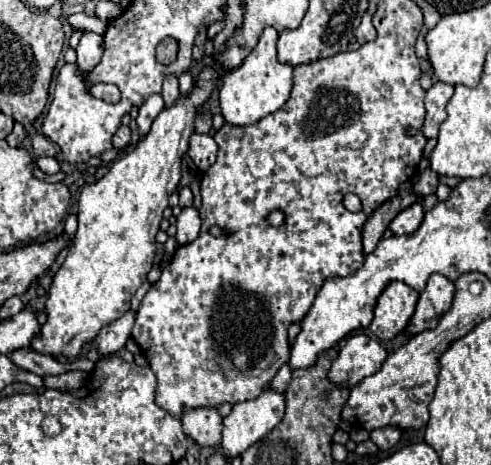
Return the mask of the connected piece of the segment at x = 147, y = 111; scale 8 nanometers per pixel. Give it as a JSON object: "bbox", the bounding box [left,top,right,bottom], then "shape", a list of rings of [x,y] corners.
{"bbox":[136,94,164,136],"shape":[[[154,94],[150,96],[138,110],[138,118],[136,118],[136,124],[138,124],[138,132],[140,136],[146,136],[148,134],[148,128],[152,126],[152,120],[164,110],[164,100],[160,94]]]}

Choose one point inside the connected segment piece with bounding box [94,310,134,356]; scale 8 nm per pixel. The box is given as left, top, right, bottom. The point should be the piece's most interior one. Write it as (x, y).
(111, 338)

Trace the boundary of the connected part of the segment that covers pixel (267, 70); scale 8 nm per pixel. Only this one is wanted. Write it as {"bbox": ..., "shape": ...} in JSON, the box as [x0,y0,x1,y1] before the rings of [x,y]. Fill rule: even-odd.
{"bbox":[220,28,292,126],"shape":[[[264,28],[258,44],[248,52],[240,66],[232,68],[220,88],[220,108],[228,124],[248,126],[260,122],[264,116],[280,110],[292,92],[292,66],[278,62],[276,58],[278,32],[274,28]]]}

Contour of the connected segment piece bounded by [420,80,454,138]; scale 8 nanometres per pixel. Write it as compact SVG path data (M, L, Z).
M434 82L432 88L426 92L426 118L420 132L426 138L438 136L438 126L446 120L446 104L454 94L454 86L444 82Z

